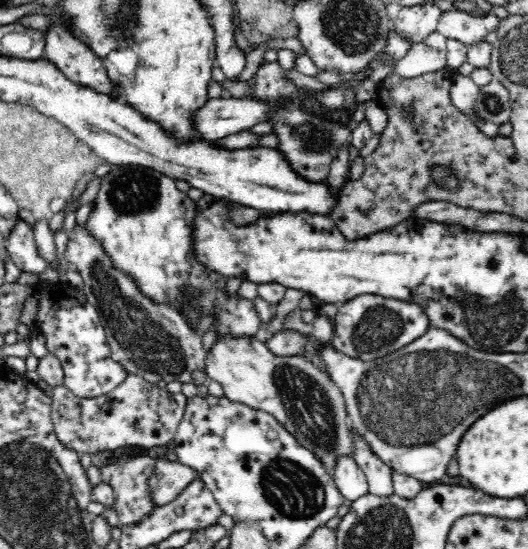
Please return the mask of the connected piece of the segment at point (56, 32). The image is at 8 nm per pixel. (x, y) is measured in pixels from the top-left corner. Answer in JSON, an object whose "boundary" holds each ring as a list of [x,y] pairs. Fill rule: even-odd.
{"boundary":[[[52,24],[47,28],[44,36],[44,57],[54,63],[72,82],[87,86],[98,93],[113,96],[118,95],[117,87],[108,78],[102,59],[80,39],[74,38],[63,26]]]}

